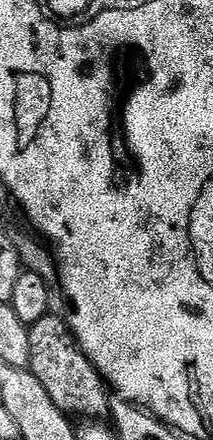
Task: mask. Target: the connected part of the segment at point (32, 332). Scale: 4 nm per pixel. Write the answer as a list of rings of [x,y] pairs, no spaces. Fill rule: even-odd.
[[[52,311],[45,319],[29,326],[31,373],[37,375],[41,387],[45,387],[45,392],[49,394],[49,399],[53,399],[53,403],[57,403],[59,410],[68,417],[88,421],[110,418],[112,390],[81,351],[68,318],[58,317],[57,313]]]

